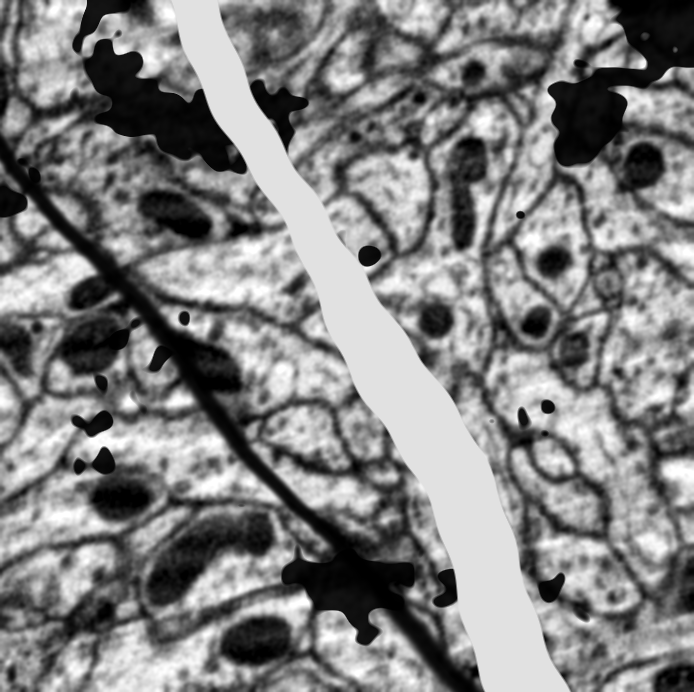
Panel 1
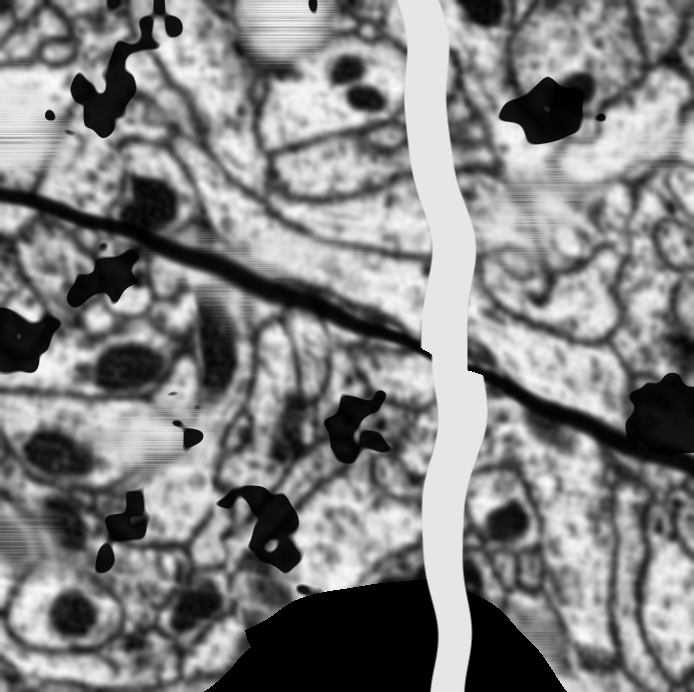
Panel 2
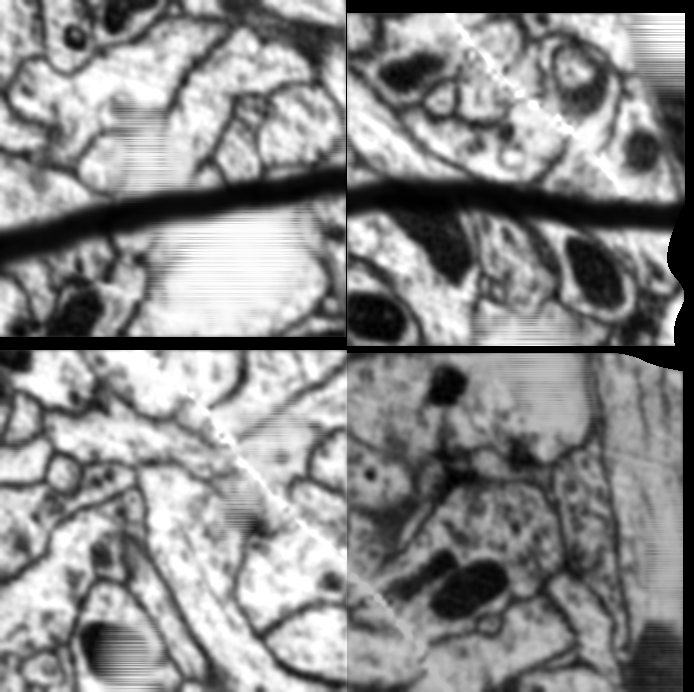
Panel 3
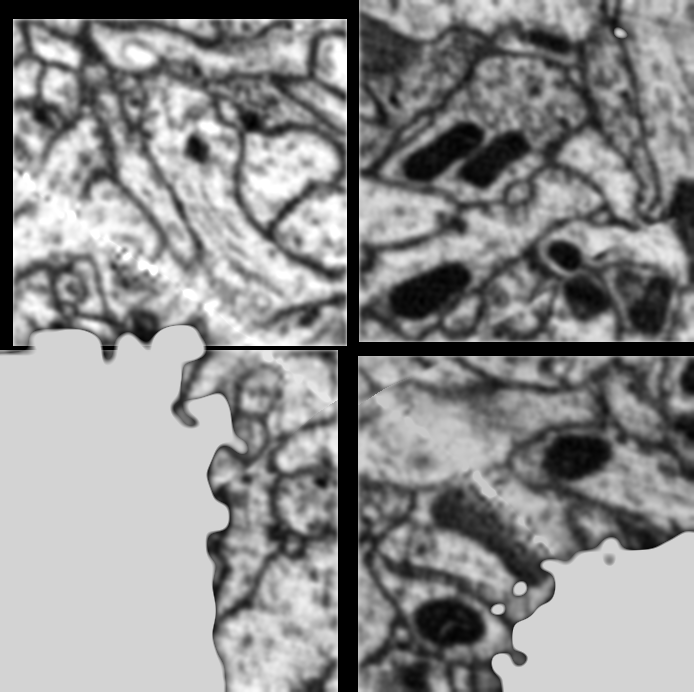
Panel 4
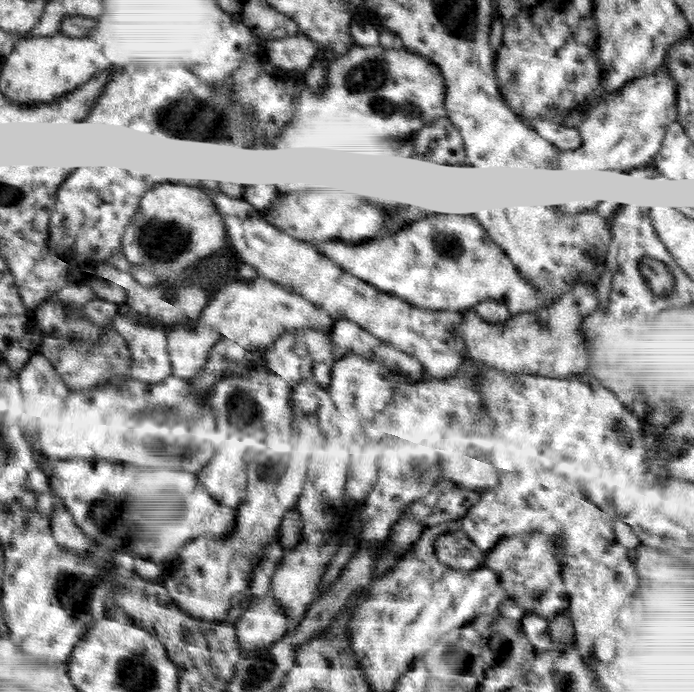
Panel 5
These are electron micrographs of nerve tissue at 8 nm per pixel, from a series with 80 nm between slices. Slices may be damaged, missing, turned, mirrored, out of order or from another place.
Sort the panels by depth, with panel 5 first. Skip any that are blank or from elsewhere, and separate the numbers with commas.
5, 2, 3, 4, 1

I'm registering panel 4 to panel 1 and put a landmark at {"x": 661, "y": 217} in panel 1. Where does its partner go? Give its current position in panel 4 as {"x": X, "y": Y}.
{"x": 19, "y": 220}

